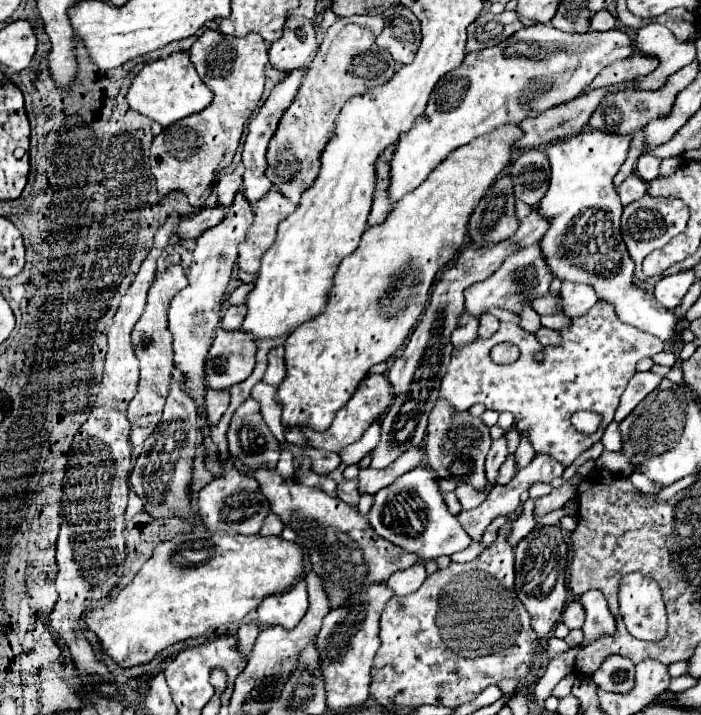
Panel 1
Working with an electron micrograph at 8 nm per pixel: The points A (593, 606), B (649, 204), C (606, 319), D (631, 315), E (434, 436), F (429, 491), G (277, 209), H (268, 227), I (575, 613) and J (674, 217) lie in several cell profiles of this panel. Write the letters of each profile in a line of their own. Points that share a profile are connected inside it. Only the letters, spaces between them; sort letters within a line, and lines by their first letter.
A
B J
C
D
E
F
G H
I

